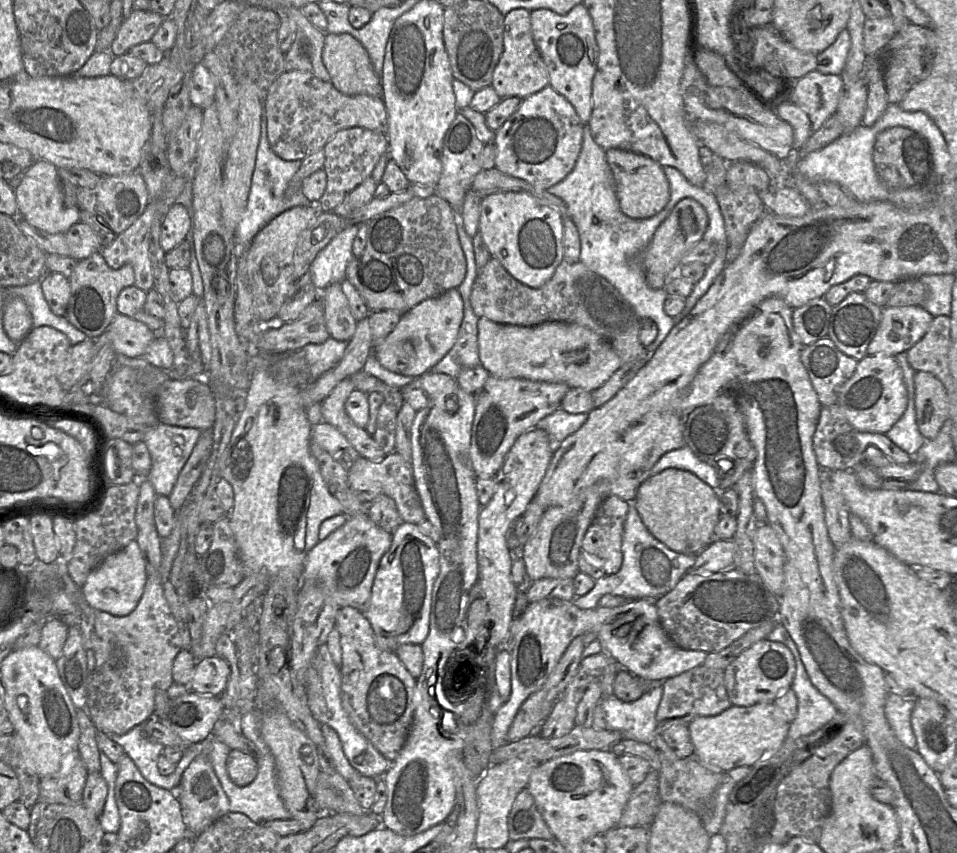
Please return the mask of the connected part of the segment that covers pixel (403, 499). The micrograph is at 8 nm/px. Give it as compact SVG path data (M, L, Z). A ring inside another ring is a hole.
M397 451L388 454L382 461L371 461L359 456L348 469L348 482L352 491L365 503L371 503L379 495L391 497L405 522L419 525L426 519L415 487L412 463Z

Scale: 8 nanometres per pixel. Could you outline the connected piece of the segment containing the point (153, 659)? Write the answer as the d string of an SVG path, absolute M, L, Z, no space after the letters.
M153 572L146 578L143 594L128 615L119 617L95 610L92 637L89 648L94 652L95 666L88 677L85 710L99 732L109 736L123 735L154 715L157 690L166 691L173 683L173 661L181 649L178 623L173 617L164 596L160 572Z

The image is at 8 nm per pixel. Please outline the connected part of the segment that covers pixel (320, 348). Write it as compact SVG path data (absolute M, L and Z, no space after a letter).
M331 336L322 343L304 345L300 353L310 369L311 380L316 380L337 365L343 357L347 346L347 341L336 340Z

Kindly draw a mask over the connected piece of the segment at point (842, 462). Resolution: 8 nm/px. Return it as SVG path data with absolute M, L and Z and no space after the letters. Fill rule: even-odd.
M836 403L821 408L819 421L813 436L813 449L820 468L828 471L849 471L861 460L865 450L874 446L898 465L906 465L912 457L894 444L885 434L859 432L852 427Z

